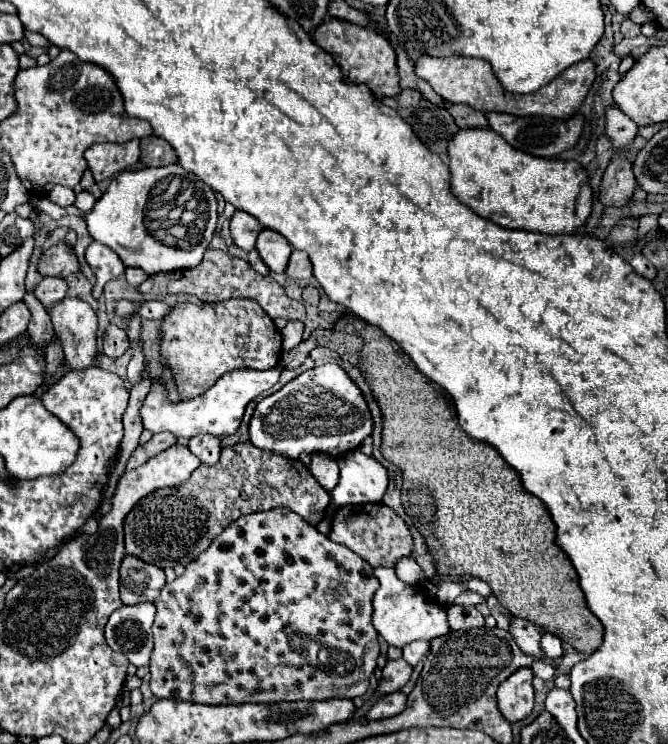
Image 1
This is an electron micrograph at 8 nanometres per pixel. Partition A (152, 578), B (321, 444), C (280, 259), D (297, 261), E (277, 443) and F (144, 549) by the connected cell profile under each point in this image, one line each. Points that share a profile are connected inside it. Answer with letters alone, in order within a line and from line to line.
A
B E
C
D
F

